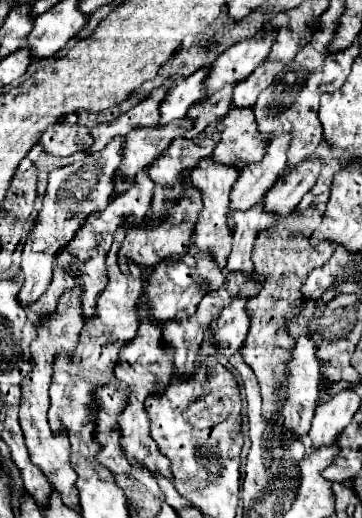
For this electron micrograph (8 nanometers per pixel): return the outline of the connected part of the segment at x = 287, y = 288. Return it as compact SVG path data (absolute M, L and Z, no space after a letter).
M262 232L262 236L256 240L254 246L254 266L256 274L262 276L262 290L258 296L248 300L246 312L250 318L250 330L246 336L246 342L242 346L242 358L256 374L256 380L262 388L262 414L266 414L266 420L272 420L280 416L280 402L286 400L284 386L288 384L288 360L290 360L290 348L293 348L296 339L288 334L284 328L284 320L298 314L304 300L300 294L300 288L308 274L314 268L320 268L330 256L334 246L332 244L320 244L312 246L306 238L296 236L272 236L268 232Z

